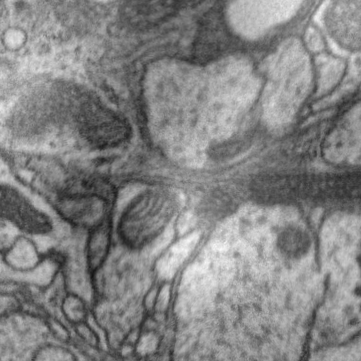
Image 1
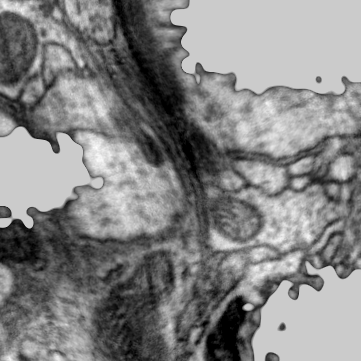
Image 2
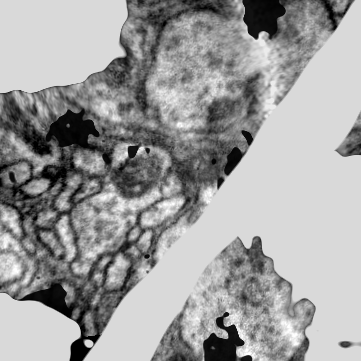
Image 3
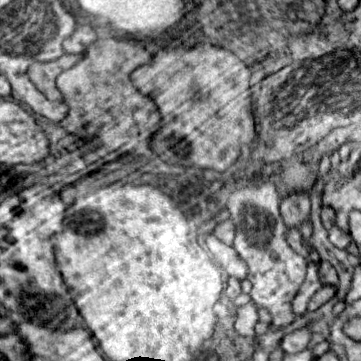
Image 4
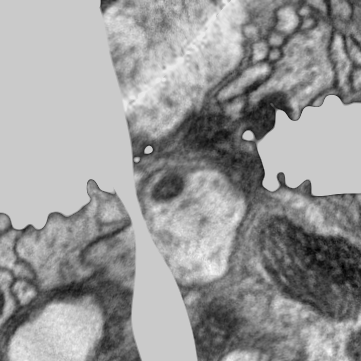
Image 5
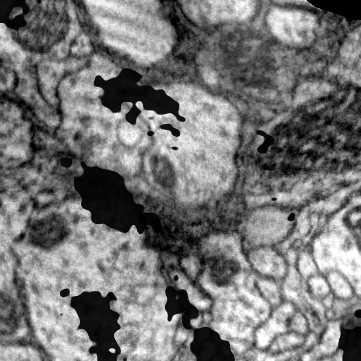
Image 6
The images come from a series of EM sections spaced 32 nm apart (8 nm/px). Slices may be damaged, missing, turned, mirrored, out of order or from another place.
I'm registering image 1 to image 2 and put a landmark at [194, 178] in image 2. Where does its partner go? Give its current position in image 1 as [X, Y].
[194, 187]

